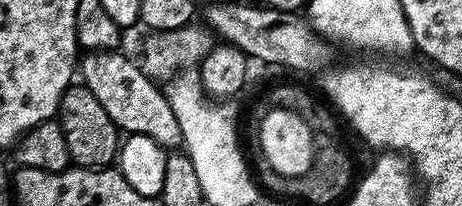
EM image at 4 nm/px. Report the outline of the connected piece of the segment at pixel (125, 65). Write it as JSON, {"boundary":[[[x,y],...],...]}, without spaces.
{"boundary":[[[118,50],[89,51],[81,57],[78,70],[83,85],[103,105],[104,112],[121,133],[148,136],[165,150],[176,150],[183,145],[183,133],[170,101],[135,59],[130,60]]]}

